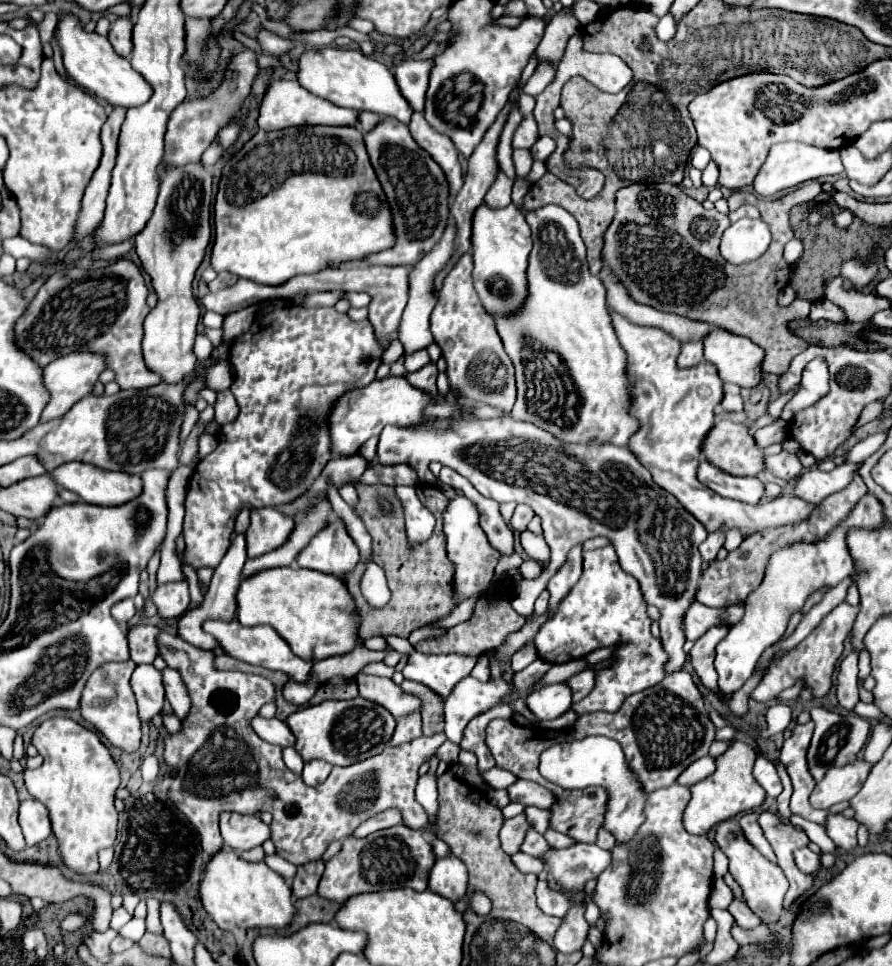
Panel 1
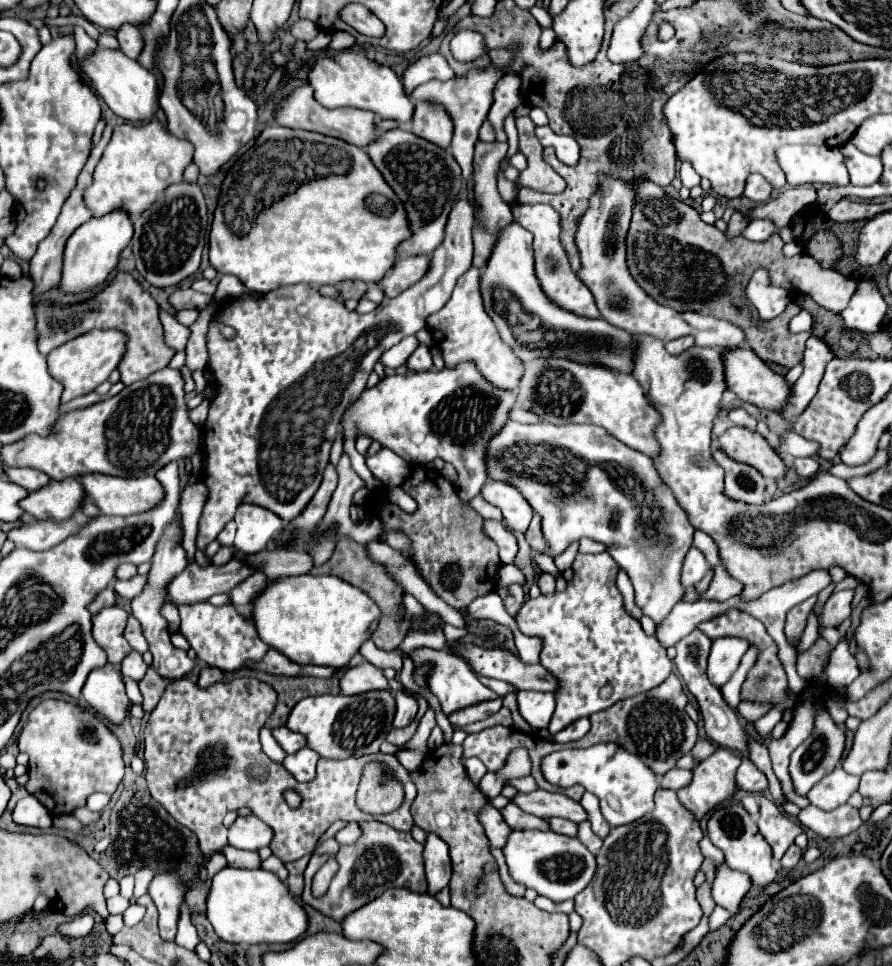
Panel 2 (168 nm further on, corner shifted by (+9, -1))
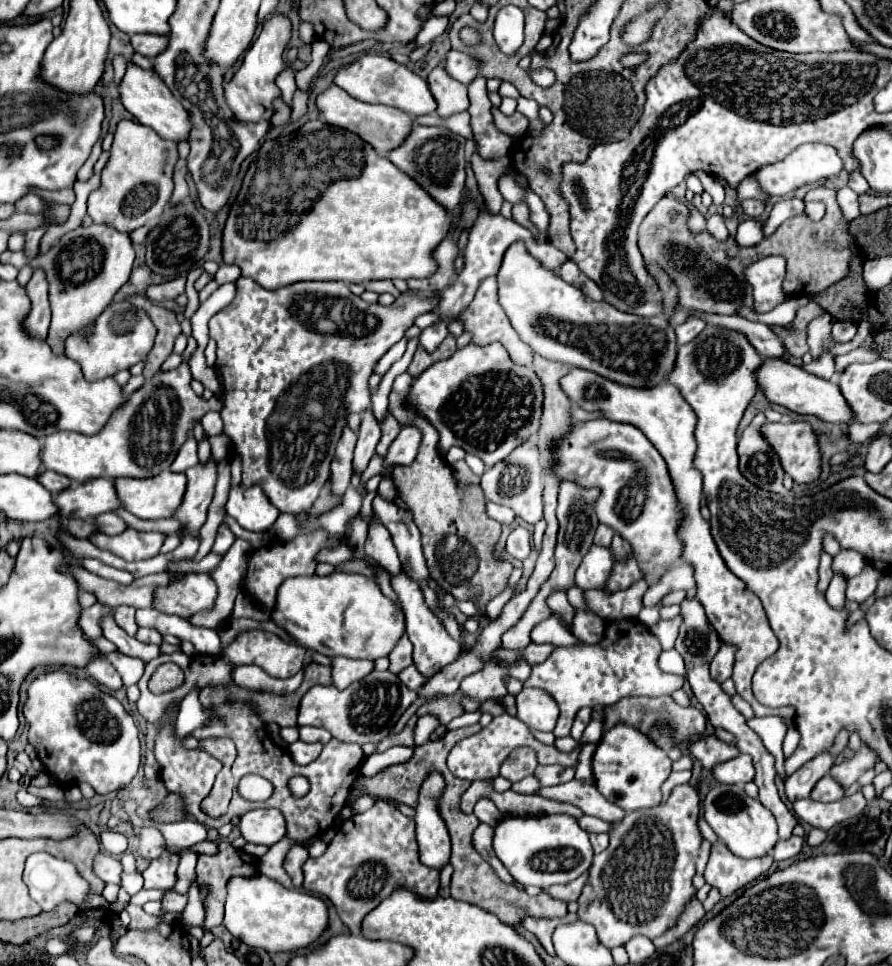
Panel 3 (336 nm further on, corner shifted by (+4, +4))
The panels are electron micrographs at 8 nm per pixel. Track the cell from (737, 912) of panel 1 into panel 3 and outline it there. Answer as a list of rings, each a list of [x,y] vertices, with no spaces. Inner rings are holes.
[[[716,841],[710,849],[710,859],[706,863],[704,879],[708,885],[716,887],[724,897],[732,895],[740,887],[748,885],[750,881],[762,877],[772,865],[772,857],[756,857],[756,859],[742,859],[734,855],[724,843]]]

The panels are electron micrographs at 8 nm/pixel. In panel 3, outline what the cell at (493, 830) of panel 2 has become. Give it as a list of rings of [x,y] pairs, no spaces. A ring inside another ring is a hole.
[[[480,797],[480,799],[476,801],[476,805],[474,805],[474,815],[476,815],[482,823],[488,823],[490,827],[496,827],[496,825],[498,825],[498,819],[504,817],[488,797]]]

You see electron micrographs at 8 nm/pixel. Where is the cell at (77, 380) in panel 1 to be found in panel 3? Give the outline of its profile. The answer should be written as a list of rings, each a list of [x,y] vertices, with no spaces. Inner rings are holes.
[[[128,301],[112,303],[98,317],[94,335],[90,335],[90,339],[66,341],[66,357],[74,359],[82,367],[82,373],[88,381],[100,381],[100,379],[116,375],[122,369],[130,369],[138,361],[144,361],[150,349],[154,347],[156,333],[158,331],[144,309],[138,309]]]

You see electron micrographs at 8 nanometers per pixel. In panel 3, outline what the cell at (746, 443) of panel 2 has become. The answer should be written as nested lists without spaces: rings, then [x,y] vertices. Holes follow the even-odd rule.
[[[766,423],[762,427],[774,451],[782,459],[784,471],[800,485],[812,483],[822,473],[822,453],[818,437],[808,423]]]

